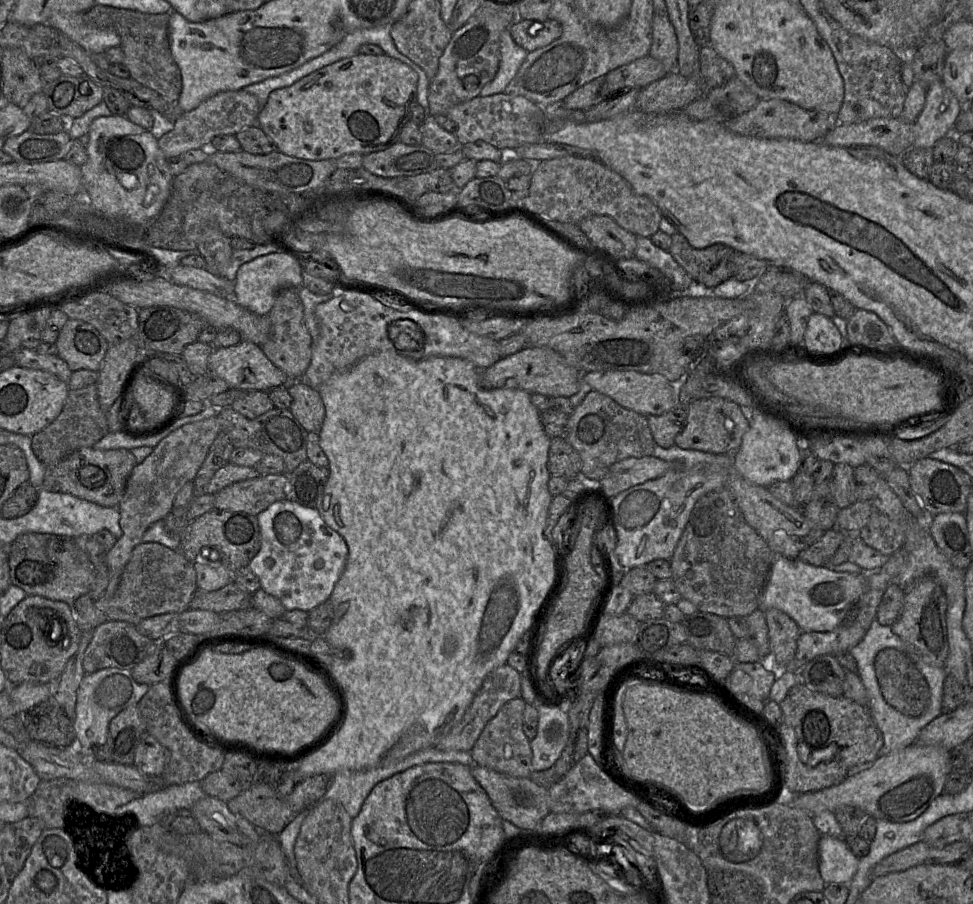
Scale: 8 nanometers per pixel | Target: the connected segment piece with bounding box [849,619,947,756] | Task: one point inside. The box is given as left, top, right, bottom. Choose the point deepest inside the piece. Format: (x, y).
(903, 696)

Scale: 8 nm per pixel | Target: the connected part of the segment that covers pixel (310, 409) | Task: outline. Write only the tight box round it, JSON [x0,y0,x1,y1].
[288,383,325,434]

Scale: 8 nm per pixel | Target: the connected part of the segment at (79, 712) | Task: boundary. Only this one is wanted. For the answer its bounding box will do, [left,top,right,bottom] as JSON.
[75,668,150,751]

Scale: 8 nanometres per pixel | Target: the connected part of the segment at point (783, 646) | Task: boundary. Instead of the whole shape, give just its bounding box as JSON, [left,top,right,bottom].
[764,608,802,669]

